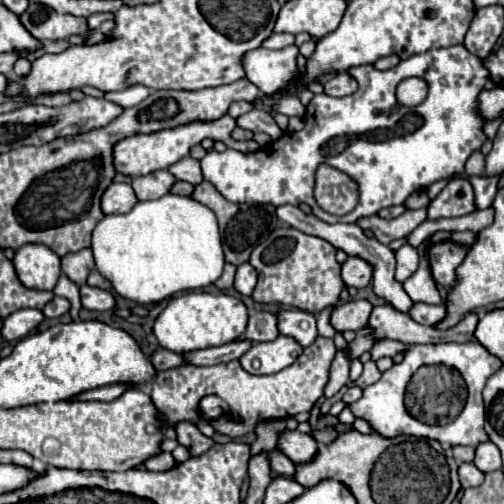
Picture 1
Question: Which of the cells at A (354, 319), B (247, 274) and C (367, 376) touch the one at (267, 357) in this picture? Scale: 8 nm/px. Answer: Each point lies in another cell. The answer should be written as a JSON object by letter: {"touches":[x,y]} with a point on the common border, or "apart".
{"A":"apart","B":"apart","C":"apart"}

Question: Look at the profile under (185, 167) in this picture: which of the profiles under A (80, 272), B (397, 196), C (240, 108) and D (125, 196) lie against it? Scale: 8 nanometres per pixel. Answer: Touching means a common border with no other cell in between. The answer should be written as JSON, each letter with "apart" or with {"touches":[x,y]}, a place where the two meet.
{"A":"apart","B":{"touches":[201,170]},"C":"apart","D":"apart"}

